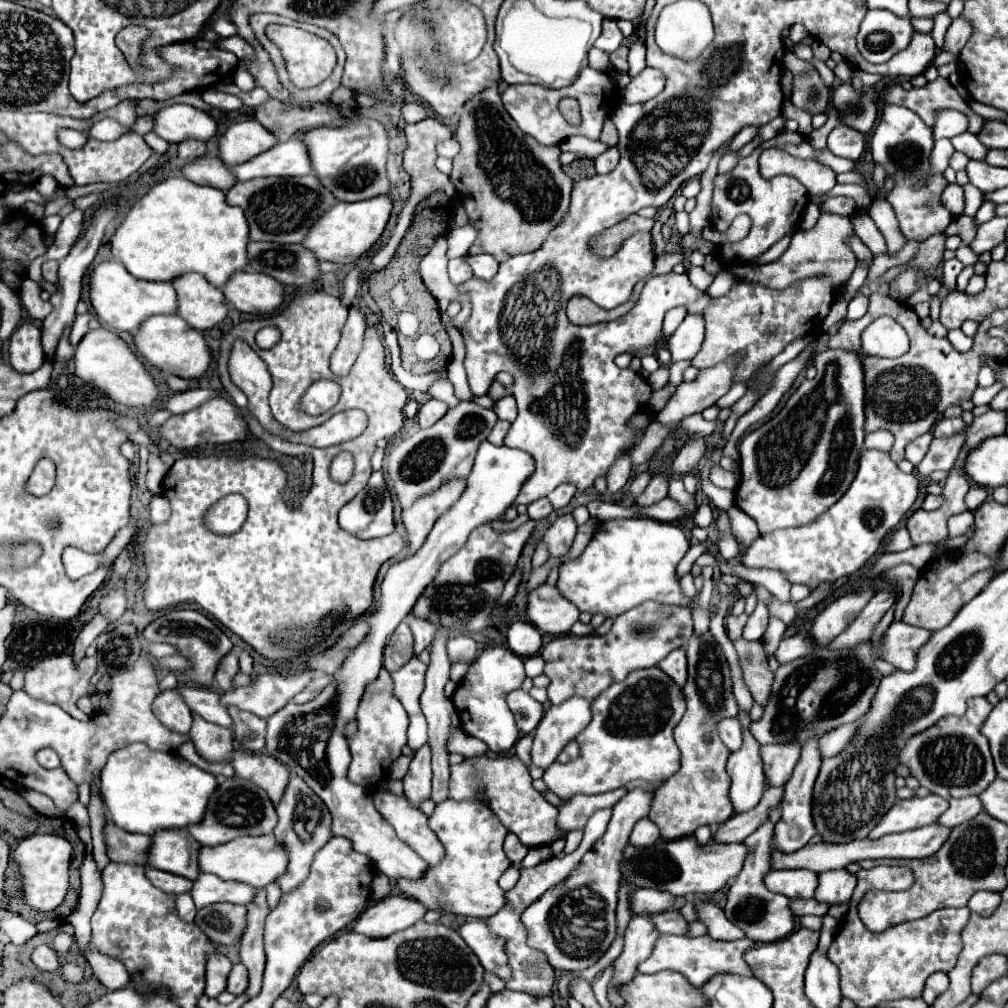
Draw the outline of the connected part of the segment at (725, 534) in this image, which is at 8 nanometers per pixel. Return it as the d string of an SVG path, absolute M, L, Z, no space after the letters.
M719 510L719 516L717 516L715 524L717 524L717 532L719 532L719 542L717 542L719 554L725 560L733 560L739 554L739 542L731 534L731 524L729 524L729 518L727 518L725 510Z

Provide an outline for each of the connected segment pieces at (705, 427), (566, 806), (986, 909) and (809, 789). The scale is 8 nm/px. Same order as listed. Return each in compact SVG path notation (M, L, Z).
M731 408L721 410L719 420L715 420L715 422L707 422L707 420L703 420L703 416L701 416L701 414L693 414L693 416L687 416L687 418L679 424L679 430L689 432L689 434L703 434L703 436L711 436L711 434L715 434L721 426L725 426L725 422L727 422L727 418L729 418L729 416L731 416Z
M619 788L619 790L613 790L611 794L599 794L599 796L575 794L569 800L563 800L559 804L559 816L557 816L559 830L563 834L567 834L571 830L581 830L595 810L613 808L615 802L619 798L623 798L625 792L627 792L625 788Z
M977 892L971 896L969 900L969 910L979 914L979 916L989 916L991 912L995 912L995 908L1001 902L1001 894L997 892Z
M815 734L813 738L809 738L803 744L801 758L799 758L791 778L785 784L785 792L783 792L783 800L781 800L781 820L775 824L775 834L773 834L773 846L775 846L775 850L779 850L783 854L797 852L817 834L813 818L811 818L811 796L813 796L813 784L815 784L815 778L817 778L817 772L821 766L821 758L819 758L819 738L821 736L823 734Z

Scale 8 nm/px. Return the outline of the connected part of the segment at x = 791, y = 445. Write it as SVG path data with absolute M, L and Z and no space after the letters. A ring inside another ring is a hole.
M825 350L817 354L817 376L803 380L775 418L741 440L741 484L735 504L757 522L761 534L815 522L847 492L863 450L863 400L859 356L847 350Z

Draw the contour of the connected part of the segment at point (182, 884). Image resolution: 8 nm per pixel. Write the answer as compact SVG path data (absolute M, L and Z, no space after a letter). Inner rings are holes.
M147 868L145 870L145 876L151 880L151 884L167 894L185 894L191 890L193 882L189 882L187 878L183 876L175 876L175 874L169 874L169 872L163 872L163 870L157 870L157 868Z

